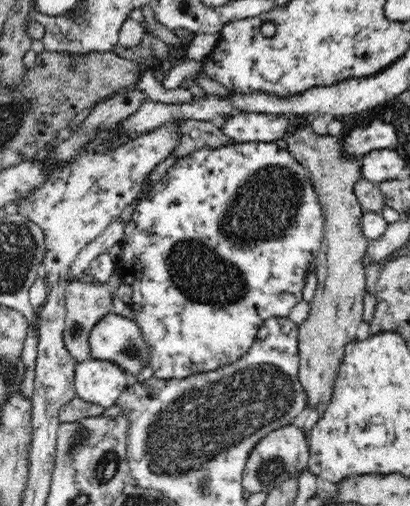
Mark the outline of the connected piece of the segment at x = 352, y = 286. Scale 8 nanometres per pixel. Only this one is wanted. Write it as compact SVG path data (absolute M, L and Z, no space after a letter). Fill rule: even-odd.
M299 124L295 130L287 132L281 140L287 145L287 155L299 161L307 170L312 186L319 195L319 202L325 213L325 232L323 234L322 246L317 254L317 278L319 284L315 291L315 296L310 302L309 318L298 328L297 346L299 355L299 366L297 378L303 387L303 393L306 395L306 406L311 410L315 410L318 416L323 416L327 410L327 404L331 402L334 392L335 378L339 372L344 348L348 342L357 339L357 327L361 324L362 314L364 311L365 277L364 264L362 256L367 250L367 238L362 236L360 232L360 218L362 208L357 202L353 186L355 182L361 179L361 158L353 158L349 160L342 154L341 138L345 134L347 128L343 128L339 138L333 138L330 135L315 134L310 124Z

